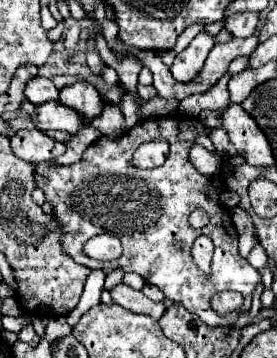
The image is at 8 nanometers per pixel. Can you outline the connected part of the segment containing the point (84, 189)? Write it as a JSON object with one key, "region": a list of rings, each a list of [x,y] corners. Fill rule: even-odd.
{"region":[[[175,115],[171,119],[157,117],[137,123],[123,133],[117,141],[101,139],[87,147],[79,163],[61,167],[53,163],[39,163],[35,171],[35,183],[45,191],[47,201],[53,205],[53,213],[63,225],[63,247],[81,265],[91,269],[113,271],[121,267],[125,273],[135,271],[147,283],[157,285],[167,299],[181,303],[187,311],[201,317],[211,327],[231,327],[237,321],[237,313],[219,317],[209,301],[215,293],[231,289],[245,297],[241,313],[247,315],[251,307],[251,295],[261,283],[261,273],[253,269],[237,251],[237,231],[227,209],[205,195],[209,179],[201,175],[189,161],[189,149],[195,143],[197,133],[209,135],[201,123],[187,121],[191,117]],[[147,141],[167,141],[169,157],[161,167],[135,169],[131,165],[133,151]],[[195,209],[203,209],[209,215],[209,223],[203,229],[189,225],[189,215]],[[101,233],[115,235],[123,245],[123,255],[115,261],[95,261],[85,255],[83,245]],[[199,235],[213,239],[215,253],[211,261],[211,275],[205,275],[191,259],[191,245]]]}

